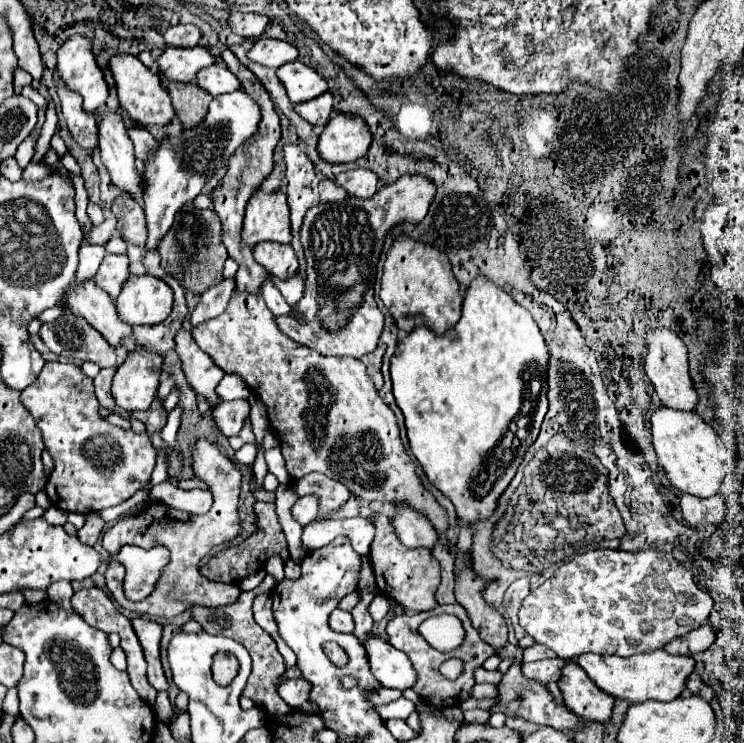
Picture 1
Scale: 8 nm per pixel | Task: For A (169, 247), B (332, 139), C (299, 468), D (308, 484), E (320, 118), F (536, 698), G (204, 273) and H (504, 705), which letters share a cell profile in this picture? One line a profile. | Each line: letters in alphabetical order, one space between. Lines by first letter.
A G
B
C
D
E
F H

